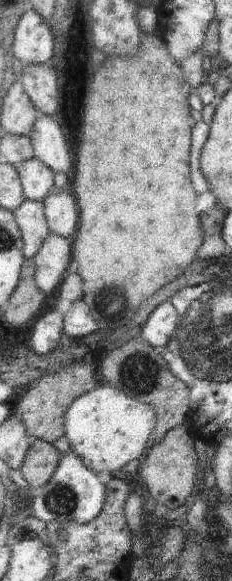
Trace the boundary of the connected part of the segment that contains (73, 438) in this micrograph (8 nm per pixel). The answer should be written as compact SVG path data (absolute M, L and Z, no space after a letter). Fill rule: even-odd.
M105 383L98 384L93 390L77 397L64 414L64 435L67 436L71 452L75 453L90 471L96 473L101 470L114 473L131 460L137 460L150 447L155 427L156 416L151 405L140 403Z

